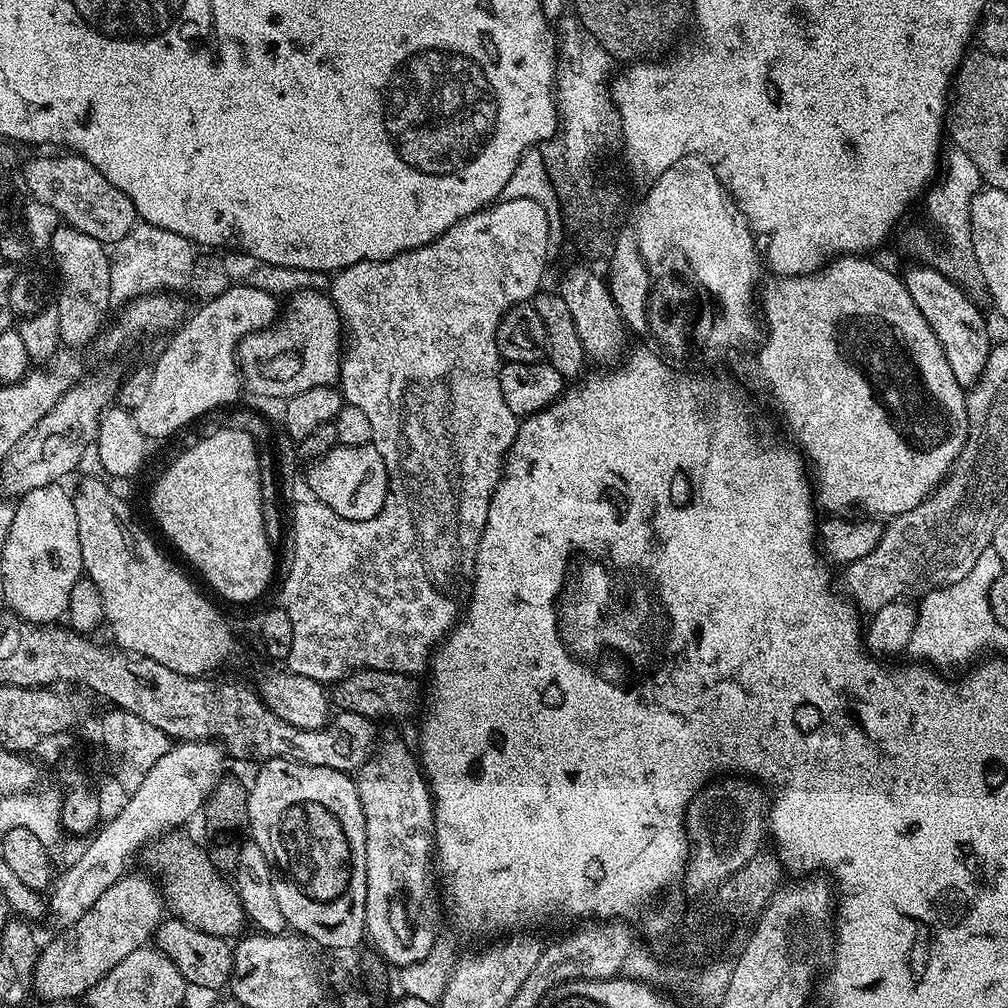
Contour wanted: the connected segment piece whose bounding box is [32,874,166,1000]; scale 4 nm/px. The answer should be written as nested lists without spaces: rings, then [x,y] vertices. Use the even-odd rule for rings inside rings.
[[[132,875],[121,876],[74,926],[65,927],[61,936],[54,937],[45,948],[43,945],[39,949],[32,975],[37,997],[40,995],[44,1000],[83,997],[107,972],[114,970],[126,954],[134,954],[134,950],[149,943],[160,921],[165,919],[166,905],[157,885],[147,875]]]

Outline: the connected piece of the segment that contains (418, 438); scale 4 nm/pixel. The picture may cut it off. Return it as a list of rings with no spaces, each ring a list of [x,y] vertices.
[[[518,198],[517,200],[505,200],[495,203],[493,206],[480,209],[473,216],[467,216],[465,220],[460,220],[454,226],[450,226],[442,233],[437,240],[430,241],[429,244],[424,244],[421,248],[410,248],[406,252],[401,252],[398,256],[392,256],[388,260],[363,260],[361,264],[351,264],[349,268],[345,268],[335,273],[334,279],[330,284],[330,299],[336,306],[336,311],[340,313],[340,318],[343,327],[346,329],[346,347],[342,352],[340,361],[340,379],[338,387],[347,403],[358,406],[366,413],[366,418],[370,418],[370,426],[372,427],[372,444],[380,451],[384,459],[384,465],[388,468],[388,496],[384,500],[384,507],[377,511],[368,520],[347,520],[338,514],[334,514],[334,510],[324,508],[322,511],[321,505],[315,499],[308,498],[305,504],[300,504],[296,508],[296,513],[291,513],[290,516],[290,548],[292,544],[292,565],[288,568],[288,577],[284,580],[284,600],[282,606],[286,610],[286,614],[290,614],[290,622],[294,622],[294,646],[290,646],[290,654],[286,661],[286,668],[289,672],[296,672],[299,676],[305,676],[311,680],[319,680],[321,682],[329,682],[328,680],[336,680],[332,682],[343,681],[344,677],[349,675],[353,670],[362,668],[373,668],[374,670],[386,670],[387,672],[407,672],[409,674],[419,673],[419,668],[429,663],[430,657],[433,655],[434,649],[443,641],[444,637],[456,627],[458,617],[462,612],[462,596],[460,600],[460,591],[465,591],[466,585],[469,583],[470,577],[473,575],[476,567],[476,551],[480,545],[480,539],[484,533],[486,526],[486,518],[488,517],[488,502],[492,499],[496,483],[500,481],[502,475],[502,465],[505,455],[512,449],[512,443],[516,437],[516,429],[518,427],[518,418],[510,410],[510,406],[506,406],[506,398],[502,398],[502,386],[500,385],[500,366],[501,358],[500,351],[496,345],[496,327],[498,322],[504,316],[507,308],[513,308],[516,304],[522,304],[531,301],[536,293],[541,291],[544,280],[544,267],[548,264],[550,253],[548,251],[548,223],[546,222],[546,212],[542,210],[542,206],[538,206],[538,202],[534,202],[530,198]]]

